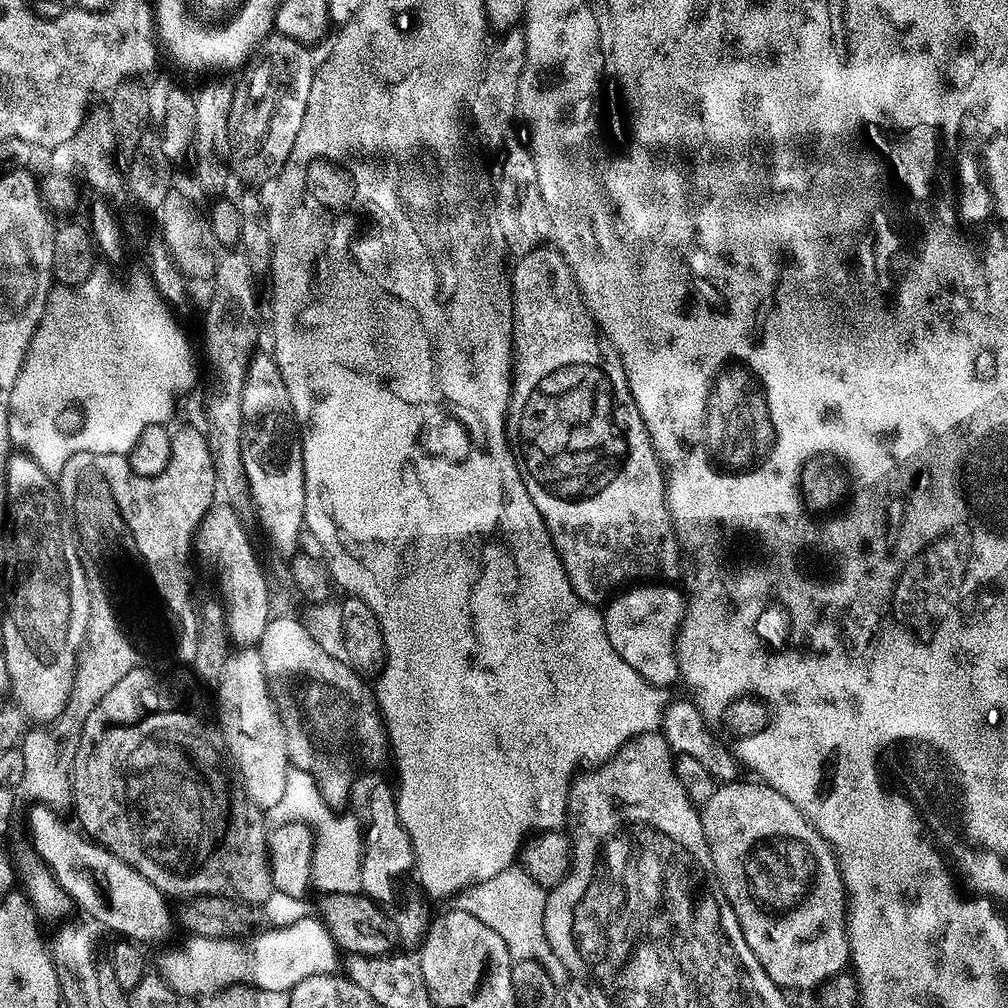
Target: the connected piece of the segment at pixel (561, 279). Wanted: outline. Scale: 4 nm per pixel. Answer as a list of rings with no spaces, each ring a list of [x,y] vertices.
[[[541,246],[530,250],[530,254],[519,257],[511,265],[510,275],[514,330],[512,331],[512,393],[508,399],[506,417],[508,444],[512,447],[512,456],[516,460],[520,477],[526,486],[526,494],[530,494],[534,506],[538,506],[538,514],[542,514],[552,545],[556,547],[556,553],[559,554],[562,566],[570,578],[570,586],[574,586],[574,594],[578,594],[578,598],[582,598],[588,604],[604,606],[613,596],[625,591],[629,586],[639,586],[645,582],[676,582],[680,576],[682,549],[668,509],[666,477],[660,459],[657,458],[654,446],[650,442],[650,434],[642,422],[642,414],[638,414],[634,394],[630,394],[626,370],[619,356],[611,350],[606,350],[606,341],[596,324],[596,319],[588,313],[588,307],[584,305],[584,299],[578,290],[578,282],[572,276],[566,258],[562,258],[562,254],[556,247]]]

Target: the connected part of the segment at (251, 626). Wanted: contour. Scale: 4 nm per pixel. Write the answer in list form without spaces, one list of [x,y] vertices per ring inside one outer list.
[[[215,503],[202,518],[200,529],[196,532],[195,543],[199,551],[201,548],[204,552],[213,552],[220,559],[220,590],[224,594],[222,603],[228,618],[228,635],[237,645],[256,646],[259,645],[262,633],[266,631],[266,626],[274,615],[272,592],[268,589],[270,576],[265,565],[264,568],[260,565],[260,560],[256,557],[256,548],[252,545],[252,540],[248,537],[248,532],[244,529],[239,514],[230,505],[220,503]]]

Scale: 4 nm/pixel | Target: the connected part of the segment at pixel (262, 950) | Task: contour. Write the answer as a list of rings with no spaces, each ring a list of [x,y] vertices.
[[[304,916],[277,932],[255,936],[247,941],[248,945],[236,940],[195,937],[188,953],[165,958],[162,979],[180,996],[211,998],[218,992],[237,986],[291,993],[292,988],[306,982],[306,978],[331,976],[339,969],[336,967],[340,964],[342,953],[323,919]]]

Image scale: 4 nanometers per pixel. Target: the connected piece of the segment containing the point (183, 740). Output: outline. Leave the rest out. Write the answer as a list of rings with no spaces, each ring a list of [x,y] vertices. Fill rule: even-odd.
[[[135,668],[90,710],[90,718],[82,726],[82,734],[78,742],[78,750],[74,754],[72,763],[72,790],[70,808],[76,811],[75,823],[82,829],[83,835],[90,840],[95,840],[101,844],[107,852],[122,858],[126,866],[138,870],[146,882],[150,882],[165,898],[177,896],[184,902],[193,898],[223,898],[225,900],[235,900],[242,904],[255,906],[264,904],[271,896],[274,896],[272,886],[272,875],[268,865],[268,834],[269,825],[266,823],[265,813],[259,808],[247,794],[241,795],[241,800],[236,801],[232,797],[232,784],[228,781],[228,776],[224,773],[224,764],[220,761],[220,752],[225,751],[224,735],[220,733],[219,727],[212,724],[204,717],[204,708],[200,705],[200,700],[196,697],[196,692],[188,684],[167,684],[164,680],[159,680],[155,671],[146,668]]]

